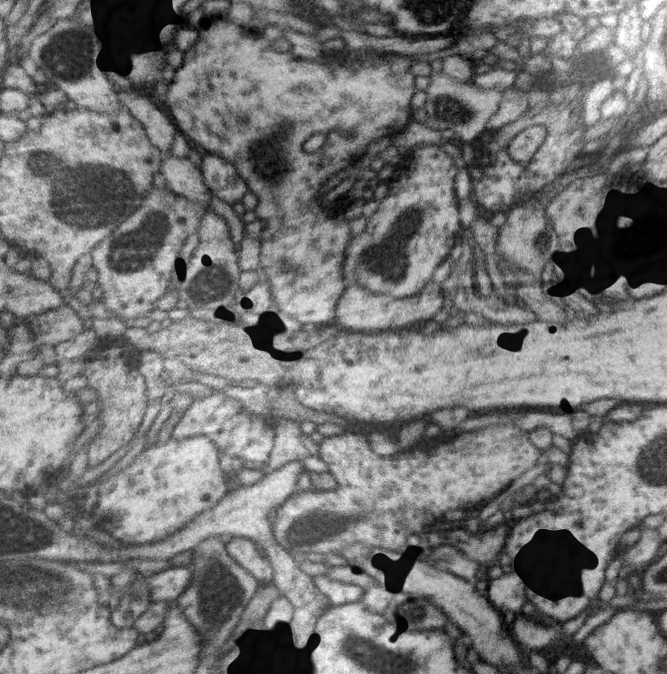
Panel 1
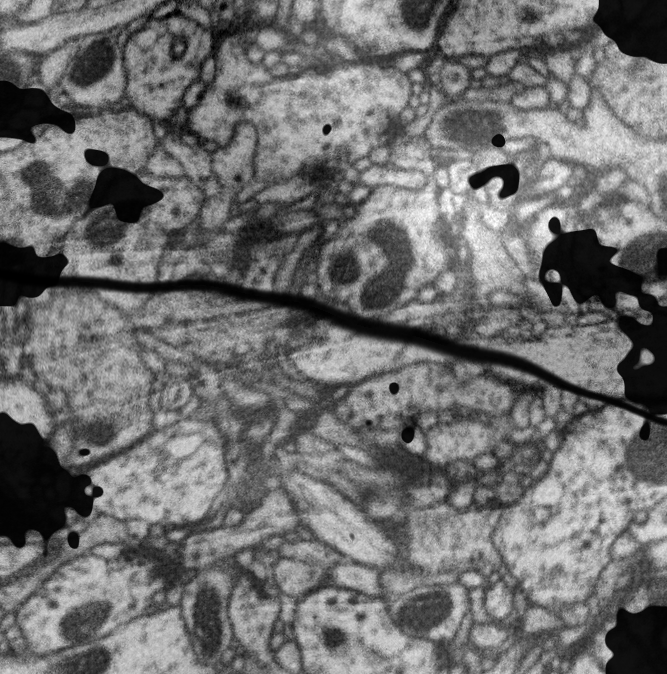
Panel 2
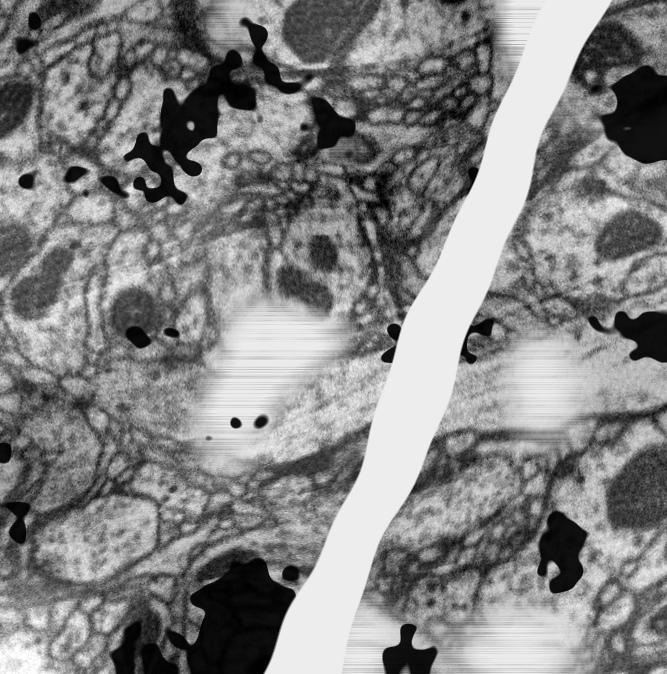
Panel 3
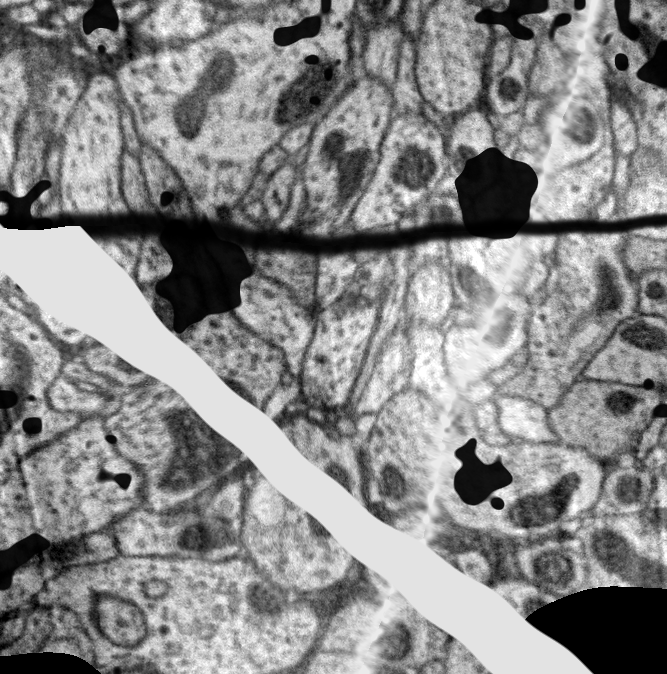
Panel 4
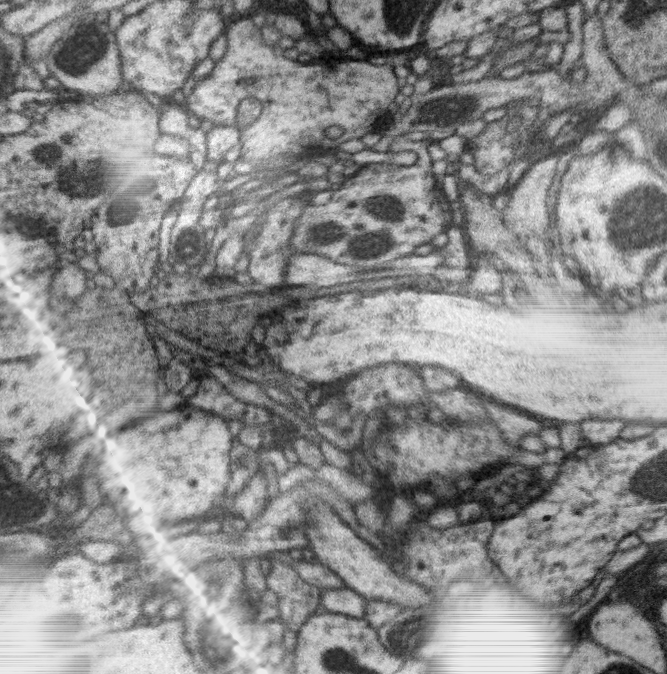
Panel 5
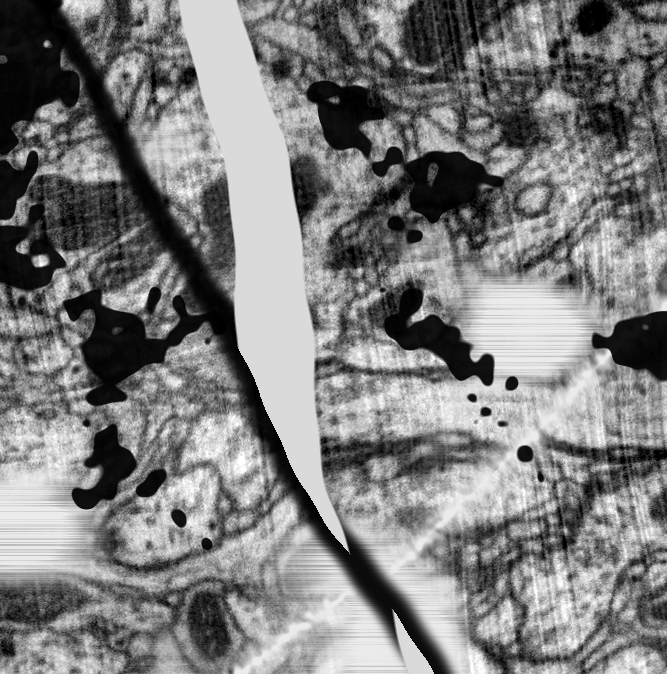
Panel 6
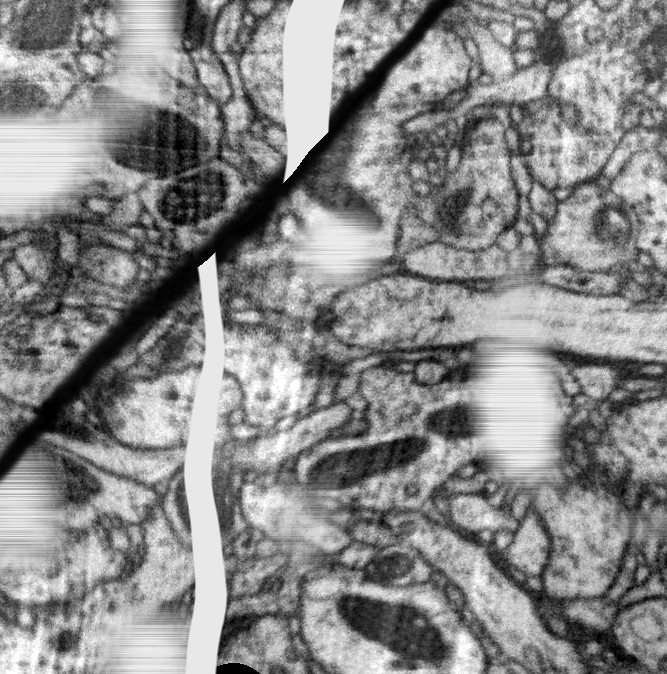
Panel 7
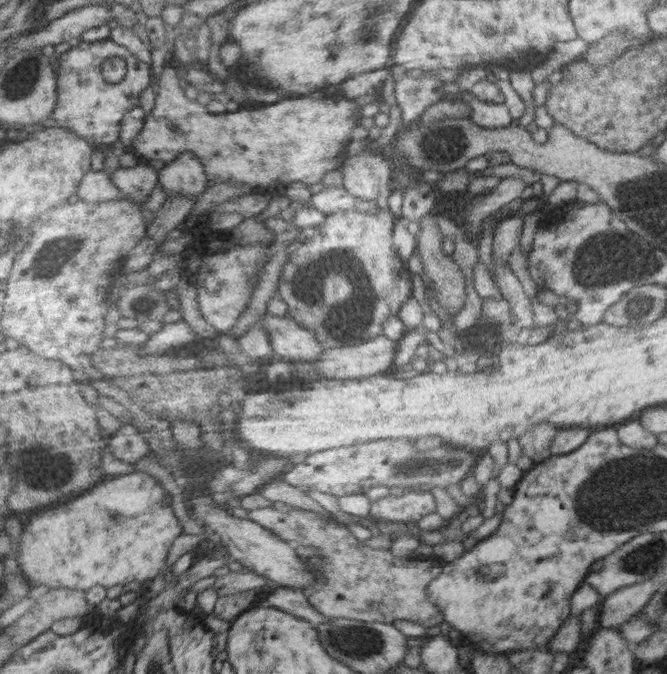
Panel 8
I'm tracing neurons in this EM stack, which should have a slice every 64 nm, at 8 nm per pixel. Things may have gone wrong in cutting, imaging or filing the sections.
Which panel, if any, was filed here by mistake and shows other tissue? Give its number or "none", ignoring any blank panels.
4

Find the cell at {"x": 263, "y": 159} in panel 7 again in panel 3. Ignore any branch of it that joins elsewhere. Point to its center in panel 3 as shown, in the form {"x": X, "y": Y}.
{"x": 93, "y": 206}

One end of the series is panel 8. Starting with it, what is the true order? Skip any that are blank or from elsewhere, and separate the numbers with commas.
8, 2, 5, 3, 1, 6, 7

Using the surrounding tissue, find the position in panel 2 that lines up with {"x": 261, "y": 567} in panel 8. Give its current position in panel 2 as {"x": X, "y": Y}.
{"x": 328, "y": 536}

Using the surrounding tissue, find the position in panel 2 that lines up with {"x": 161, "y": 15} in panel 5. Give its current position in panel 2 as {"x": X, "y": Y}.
{"x": 159, "y": 31}

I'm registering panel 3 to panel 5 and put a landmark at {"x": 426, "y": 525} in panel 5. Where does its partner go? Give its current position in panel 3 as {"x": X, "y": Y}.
{"x": 419, "y": 574}

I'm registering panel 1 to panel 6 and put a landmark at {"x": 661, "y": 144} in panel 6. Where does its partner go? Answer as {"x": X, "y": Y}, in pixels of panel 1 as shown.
{"x": 654, "y": 91}

